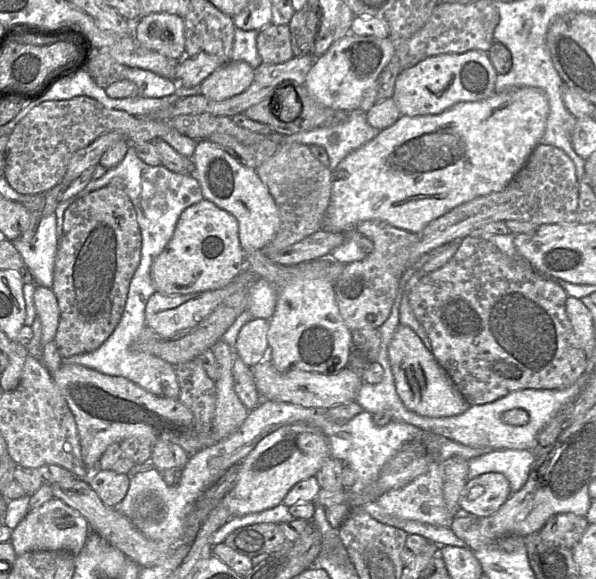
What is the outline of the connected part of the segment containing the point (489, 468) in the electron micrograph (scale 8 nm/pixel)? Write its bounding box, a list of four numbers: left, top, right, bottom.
[467,450,534,493]

